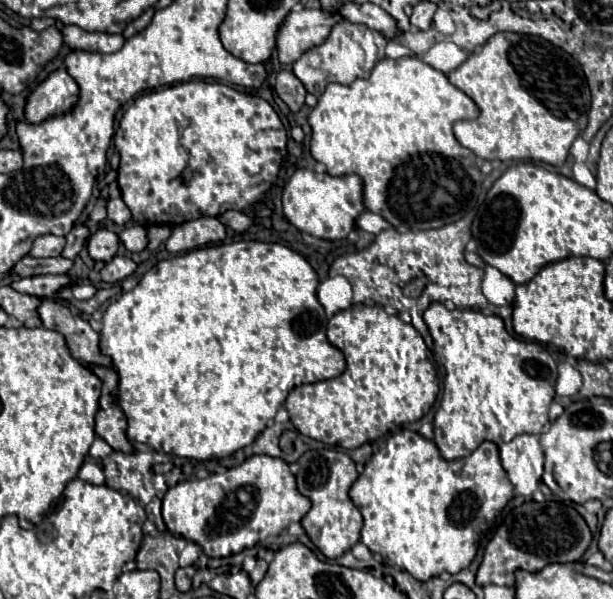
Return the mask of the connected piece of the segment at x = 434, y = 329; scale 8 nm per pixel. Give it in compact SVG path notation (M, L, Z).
M431 303L423 313L425 323L429 325L431 337L435 341L435 361L441 365L443 375L443 399L441 407L435 413L435 445L441 455L449 461L463 459L475 451L483 441L493 441L501 445L523 433L539 435L549 423L547 411L555 397L555 379L557 363L549 355L547 347L537 341L527 341L507 333L501 317L485 315L473 309L455 309L449 311L443 303Z

